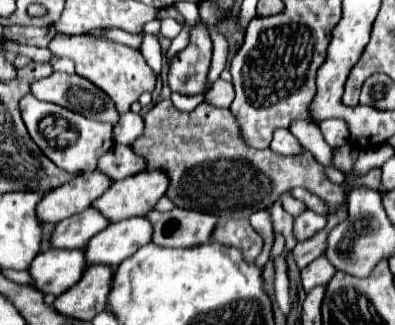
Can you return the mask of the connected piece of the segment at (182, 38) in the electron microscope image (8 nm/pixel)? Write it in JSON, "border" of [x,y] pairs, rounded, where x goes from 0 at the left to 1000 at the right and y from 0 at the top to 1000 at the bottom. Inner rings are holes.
{"border":[[[468,77],[463,95],[458,95],[438,126],[433,126],[433,145],[423,151],[423,169],[418,169],[418,175],[423,175],[423,200],[433,200],[433,188],[443,182],[443,169],[448,169],[448,163],[473,138],[473,132],[478,132],[478,83]]]}

